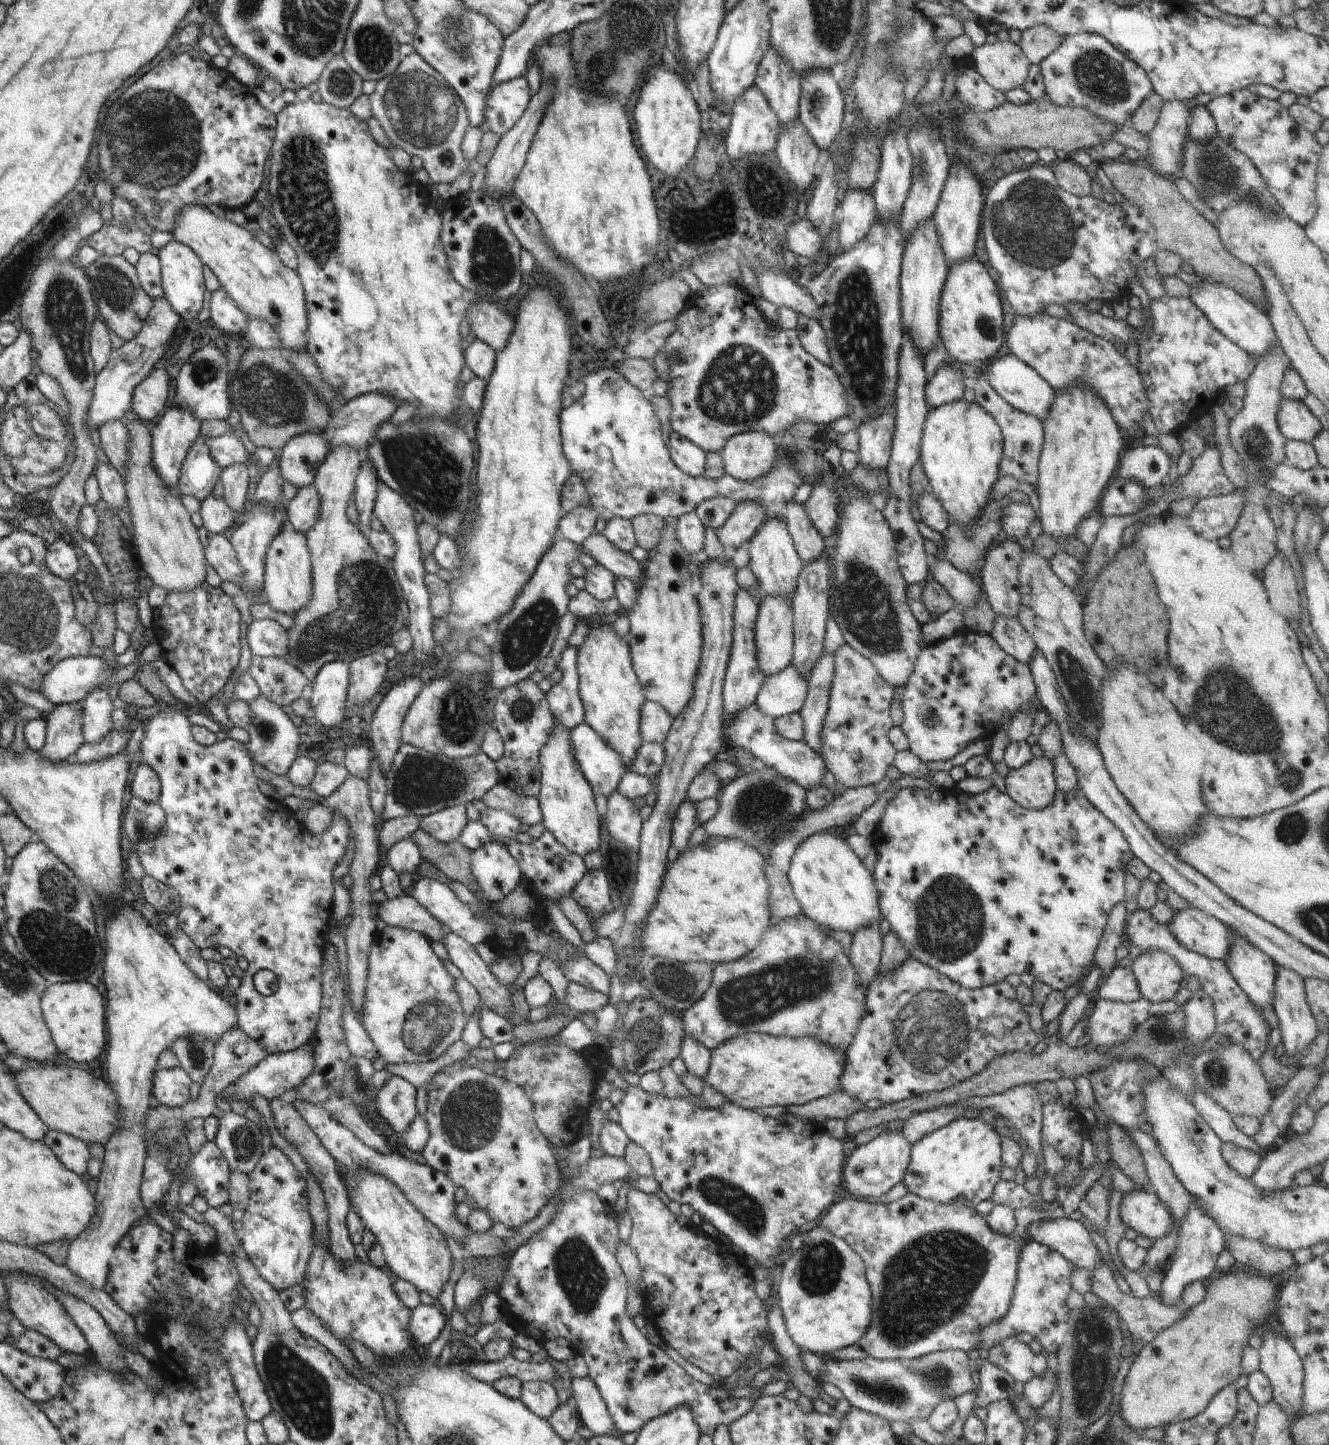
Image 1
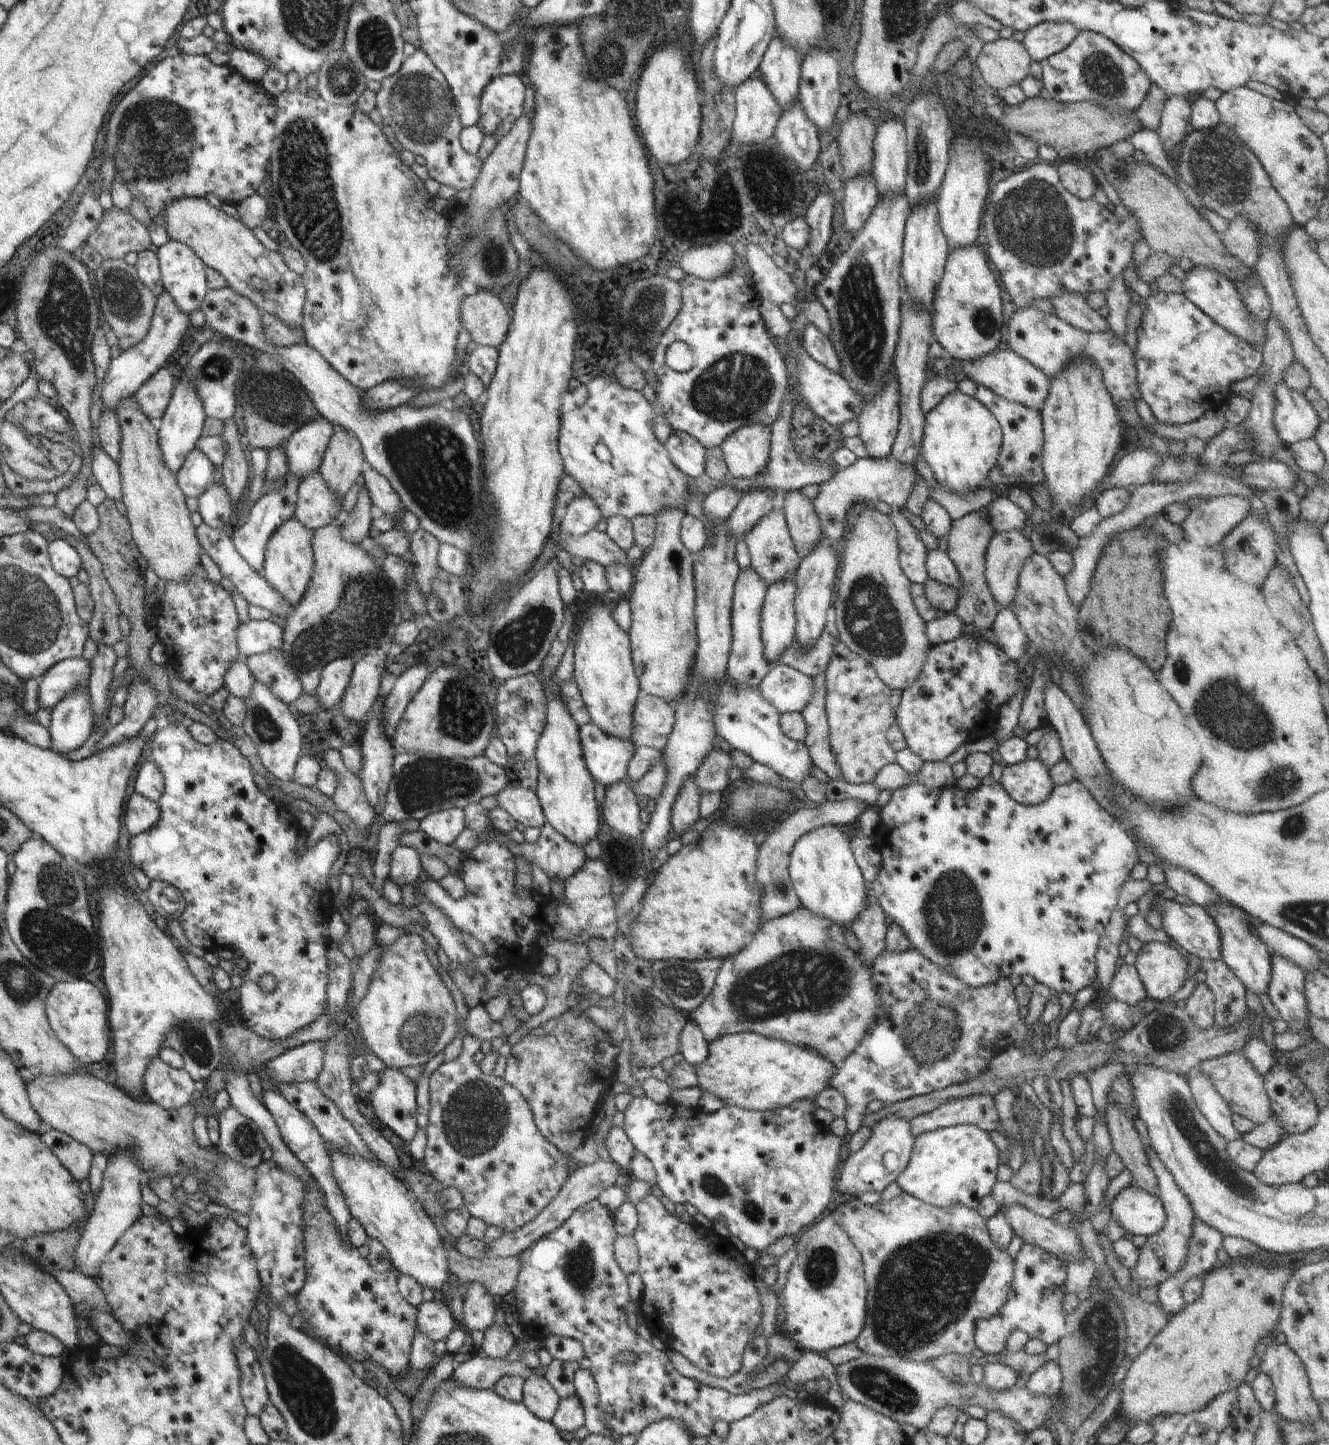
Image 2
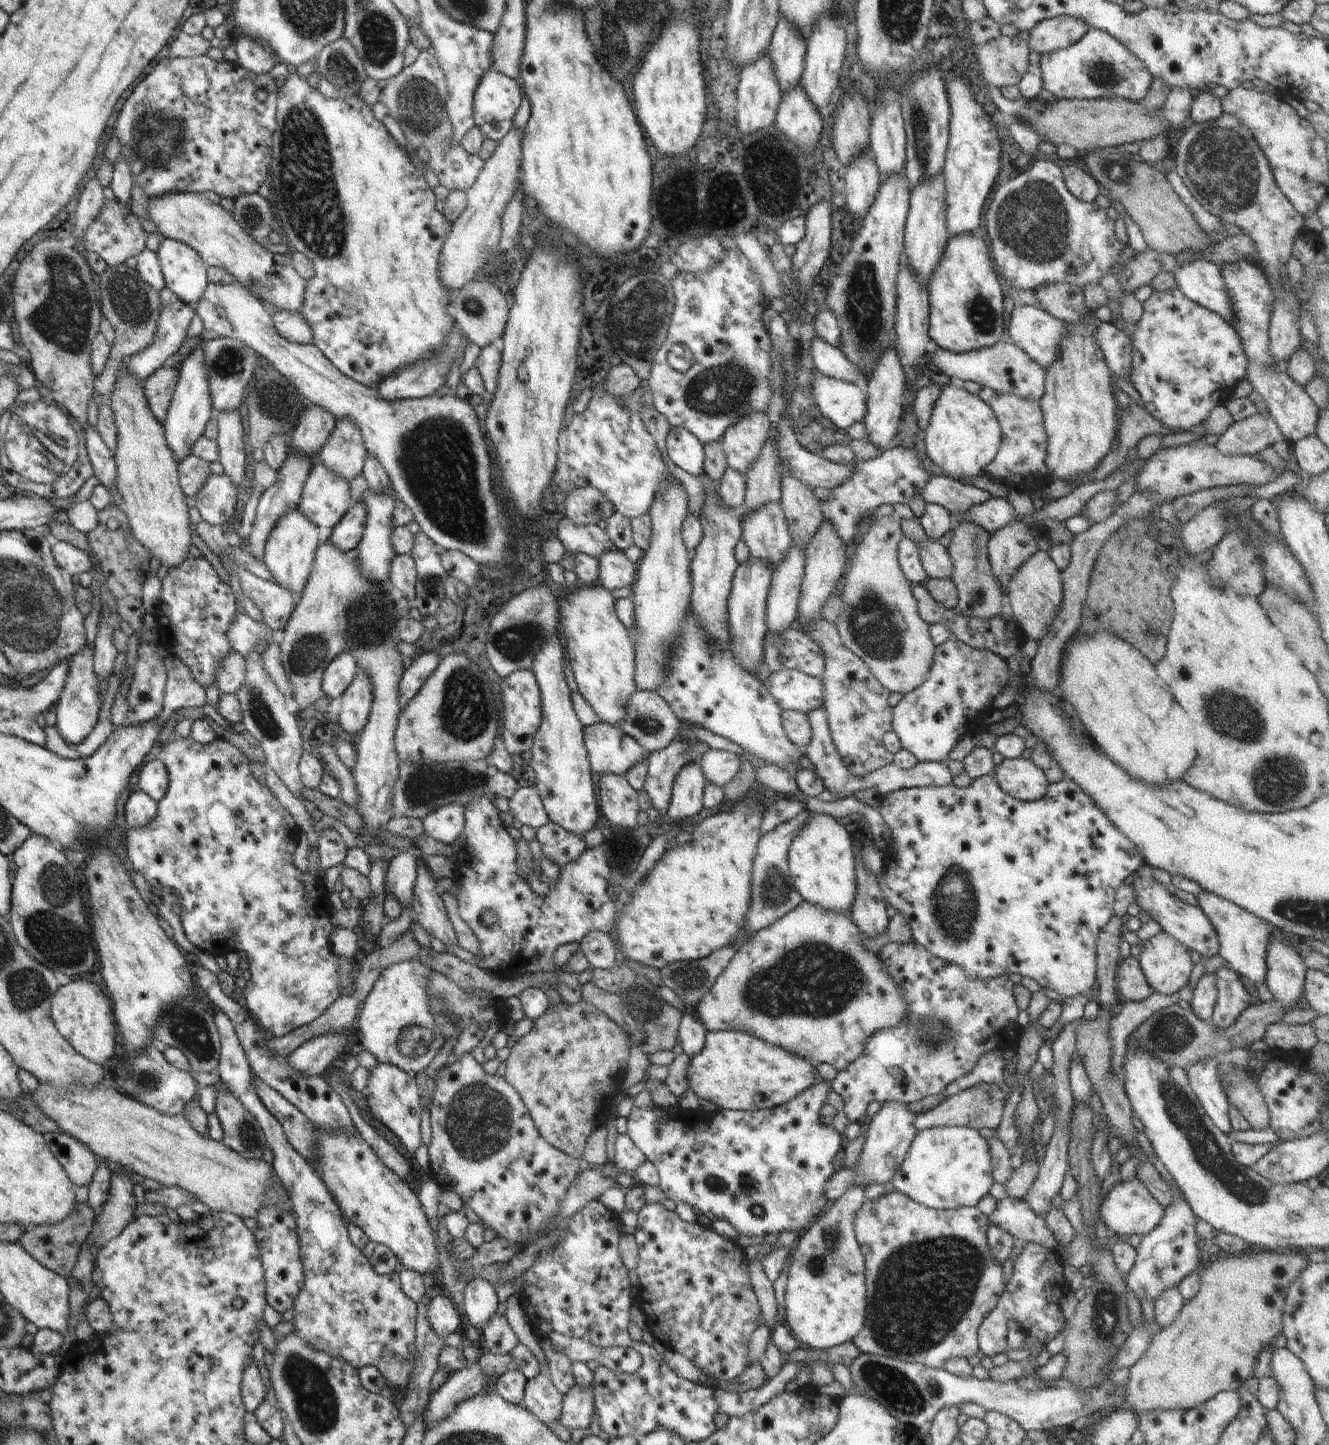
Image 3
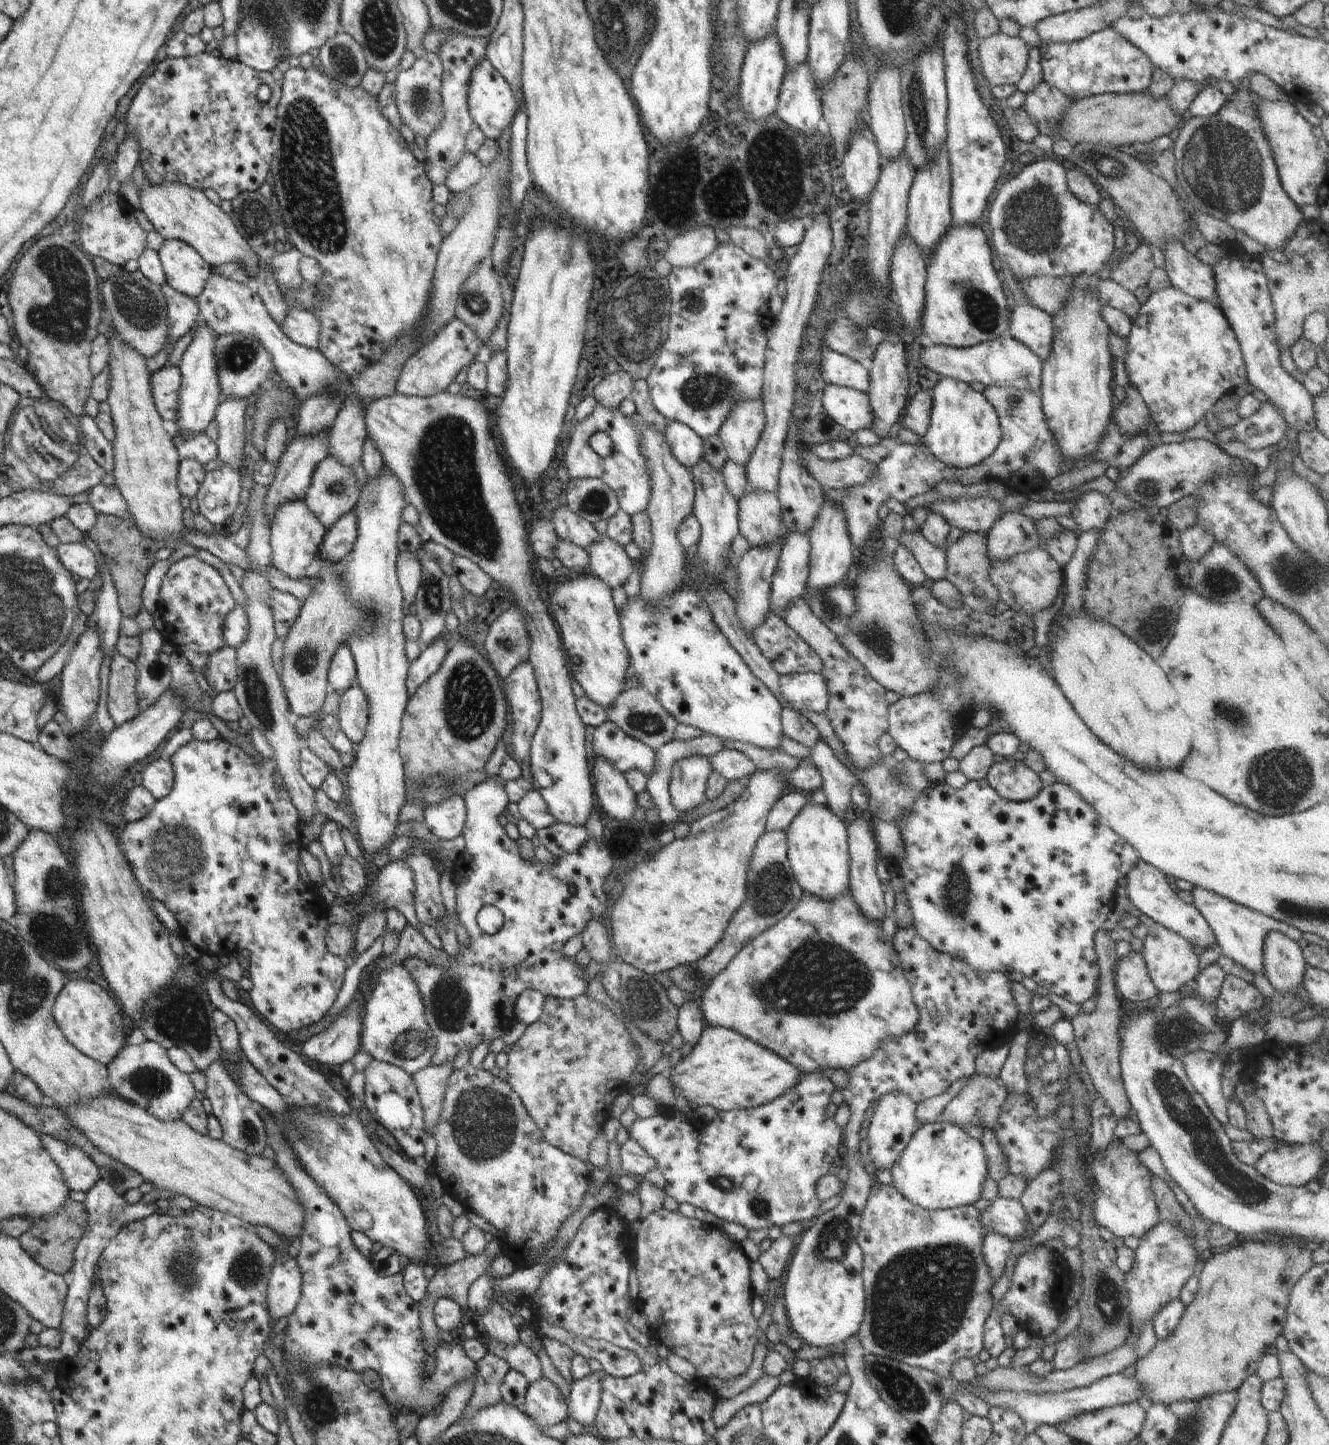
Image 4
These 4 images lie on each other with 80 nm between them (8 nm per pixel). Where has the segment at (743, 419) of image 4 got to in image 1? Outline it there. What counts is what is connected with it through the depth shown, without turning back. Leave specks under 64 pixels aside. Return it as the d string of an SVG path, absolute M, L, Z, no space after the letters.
M748 431L731 436L720 453L726 474L751 481L769 473L778 450L767 432Z

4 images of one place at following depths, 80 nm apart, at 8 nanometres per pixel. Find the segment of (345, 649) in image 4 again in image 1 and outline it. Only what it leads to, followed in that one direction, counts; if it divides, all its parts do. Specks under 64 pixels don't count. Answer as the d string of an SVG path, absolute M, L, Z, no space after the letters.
M343 660L326 663L309 684L306 695L321 725L334 728L343 722L349 684L349 663Z

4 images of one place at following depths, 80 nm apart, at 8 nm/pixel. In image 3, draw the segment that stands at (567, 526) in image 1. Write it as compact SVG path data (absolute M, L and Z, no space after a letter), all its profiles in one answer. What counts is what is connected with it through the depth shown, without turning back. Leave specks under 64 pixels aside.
M594 485L573 486L564 501L566 518L577 525L596 525L600 520L607 521L615 508Z

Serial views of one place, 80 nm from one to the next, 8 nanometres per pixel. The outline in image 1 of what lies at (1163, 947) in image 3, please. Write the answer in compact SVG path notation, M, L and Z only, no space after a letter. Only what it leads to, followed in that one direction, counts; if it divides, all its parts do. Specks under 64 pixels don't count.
M1163 950L1142 952L1131 969L1142 996L1153 1003L1174 999L1185 978L1183 968Z

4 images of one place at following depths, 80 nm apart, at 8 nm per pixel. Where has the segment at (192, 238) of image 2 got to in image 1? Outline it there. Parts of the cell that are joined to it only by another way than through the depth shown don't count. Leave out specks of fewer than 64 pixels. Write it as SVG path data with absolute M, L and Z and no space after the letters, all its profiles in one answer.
M184 205L175 216L172 236L179 243L189 246L210 270L219 278L224 289L251 319L262 319L273 326L279 334L282 351L300 352L305 350L306 327L308 324L305 309L305 290L296 271L290 270L275 253L258 241L250 231L230 221L226 217L218 217L202 205Z

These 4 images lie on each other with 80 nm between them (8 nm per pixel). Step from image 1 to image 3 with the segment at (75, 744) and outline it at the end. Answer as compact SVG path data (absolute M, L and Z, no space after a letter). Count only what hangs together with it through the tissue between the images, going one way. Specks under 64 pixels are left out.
M87 642L78 652L70 658L69 669L65 676L65 683L61 690L56 704L58 730L69 743L78 744L86 737L92 736L92 732L99 719L101 709L100 698L98 697L98 679L93 669L94 651L88 647Z

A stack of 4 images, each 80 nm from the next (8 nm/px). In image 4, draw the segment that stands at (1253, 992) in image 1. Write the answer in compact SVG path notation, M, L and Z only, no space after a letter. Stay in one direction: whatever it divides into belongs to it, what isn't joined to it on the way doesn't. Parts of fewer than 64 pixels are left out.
M1193 886L1190 891L1193 894L1192 905L1198 909L1198 912L1202 914L1210 928L1214 931L1216 941L1220 944L1223 954L1232 958L1240 966L1244 966L1248 972L1252 972L1254 975L1264 973L1263 944L1269 932L1278 931L1291 939L1301 938L1304 935L1295 926L1249 909L1221 894L1197 886Z

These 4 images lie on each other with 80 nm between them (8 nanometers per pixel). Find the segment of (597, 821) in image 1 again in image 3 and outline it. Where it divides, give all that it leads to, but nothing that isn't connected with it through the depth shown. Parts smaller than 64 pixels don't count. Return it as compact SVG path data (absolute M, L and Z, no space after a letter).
M556 633L543 638L531 669L541 692L542 718L533 736L531 765L536 775L535 787L548 818L567 831L582 835L600 816L598 794L592 782L592 770L584 744L584 725L577 717L564 676L566 652Z

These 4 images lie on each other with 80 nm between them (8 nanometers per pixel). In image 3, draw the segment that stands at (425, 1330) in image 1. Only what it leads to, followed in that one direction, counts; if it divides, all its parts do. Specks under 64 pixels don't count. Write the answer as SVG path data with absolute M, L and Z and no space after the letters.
M447 1293L435 1296L426 1308L428 1324L443 1341L448 1334L464 1328L457 1306Z

